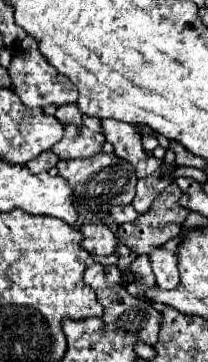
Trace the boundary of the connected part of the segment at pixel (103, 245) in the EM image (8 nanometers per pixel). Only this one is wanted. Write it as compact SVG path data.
M85 223L81 227L83 233L83 247L91 255L113 255L117 239L111 229L103 223Z

